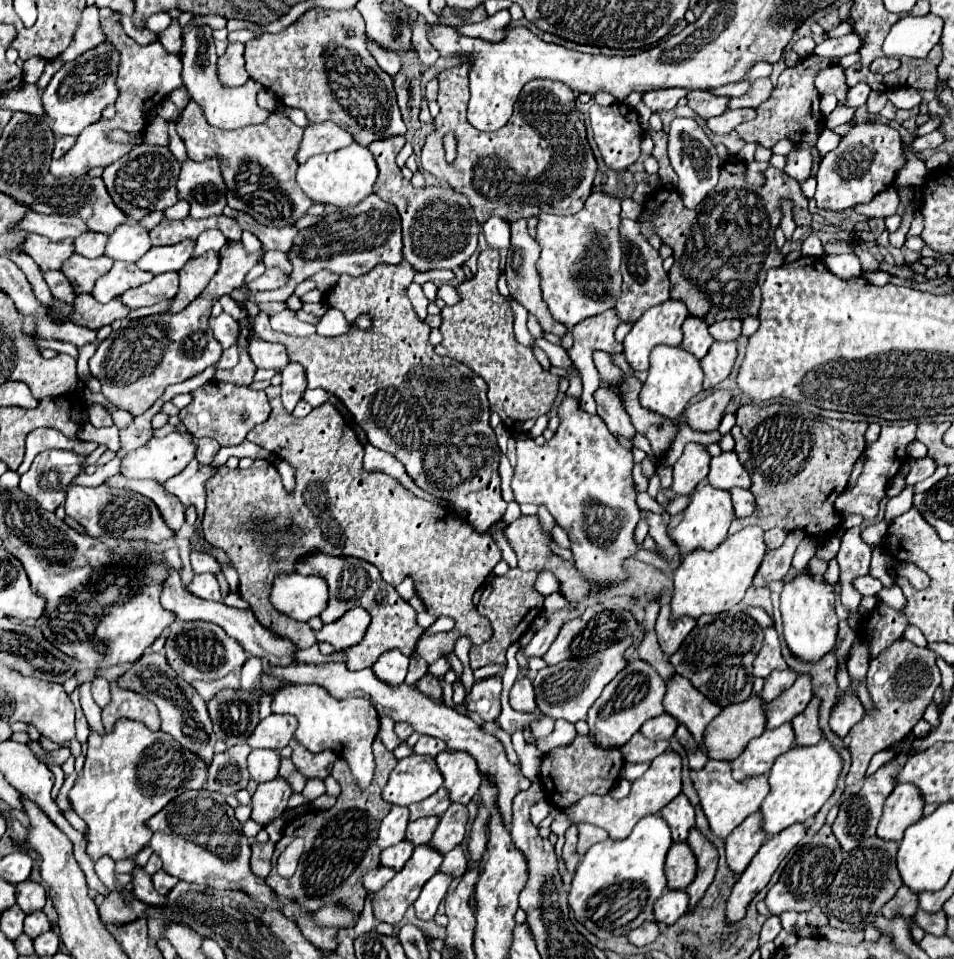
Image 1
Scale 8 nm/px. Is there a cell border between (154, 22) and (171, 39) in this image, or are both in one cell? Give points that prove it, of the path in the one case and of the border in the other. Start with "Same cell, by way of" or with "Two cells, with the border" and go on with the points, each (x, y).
Two cells, with the border (158, 35), (160, 32), (164, 32), (164, 30), (166, 30), (166, 28), (170, 26), (173, 20)

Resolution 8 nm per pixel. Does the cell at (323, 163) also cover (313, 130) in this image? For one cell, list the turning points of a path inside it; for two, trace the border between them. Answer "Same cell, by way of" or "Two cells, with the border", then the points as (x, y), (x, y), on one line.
Two cells, with the border (299, 165), (306, 162), (312, 156), (329, 154), (336, 152), (336, 150), (347, 148), (355, 141)

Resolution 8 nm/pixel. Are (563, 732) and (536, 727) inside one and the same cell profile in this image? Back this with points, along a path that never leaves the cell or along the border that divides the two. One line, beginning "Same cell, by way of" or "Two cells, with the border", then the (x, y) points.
Two cells, with the border (536, 741), (545, 738), (546, 736), (549, 736), (552, 733), (552, 730), (555, 726), (555, 721)

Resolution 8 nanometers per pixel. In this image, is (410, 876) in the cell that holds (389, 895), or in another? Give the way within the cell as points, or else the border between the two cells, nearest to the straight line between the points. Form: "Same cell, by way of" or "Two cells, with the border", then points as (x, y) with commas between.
Same cell, by way of (401, 892)

